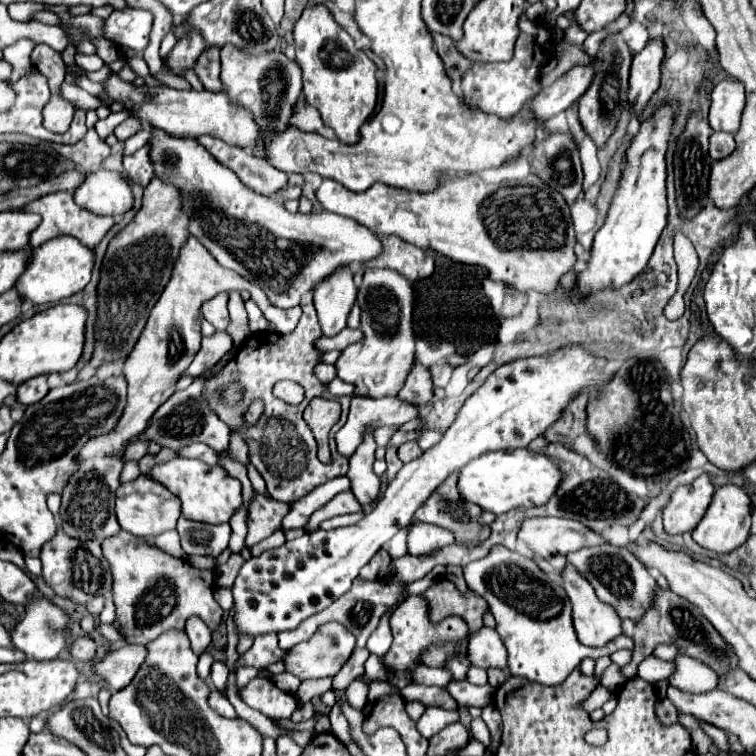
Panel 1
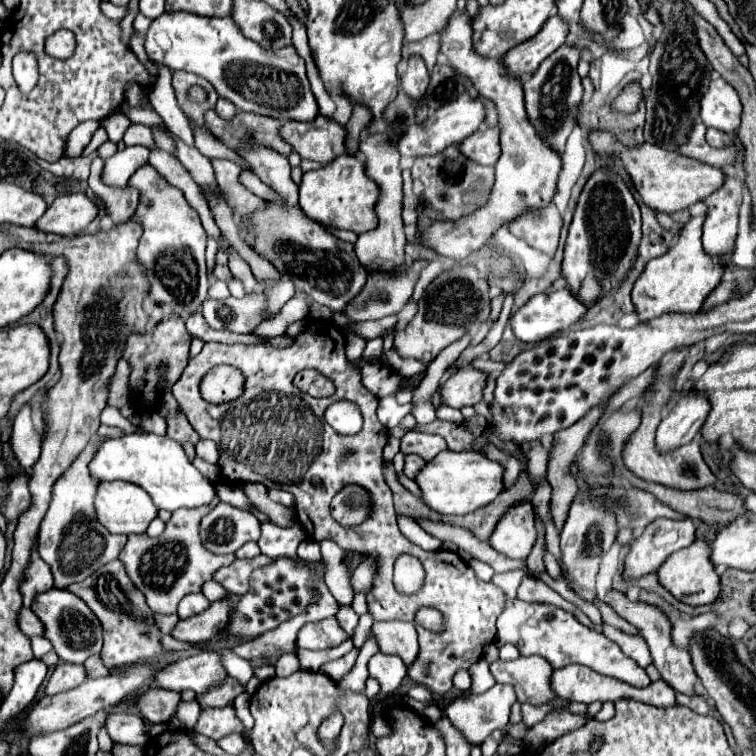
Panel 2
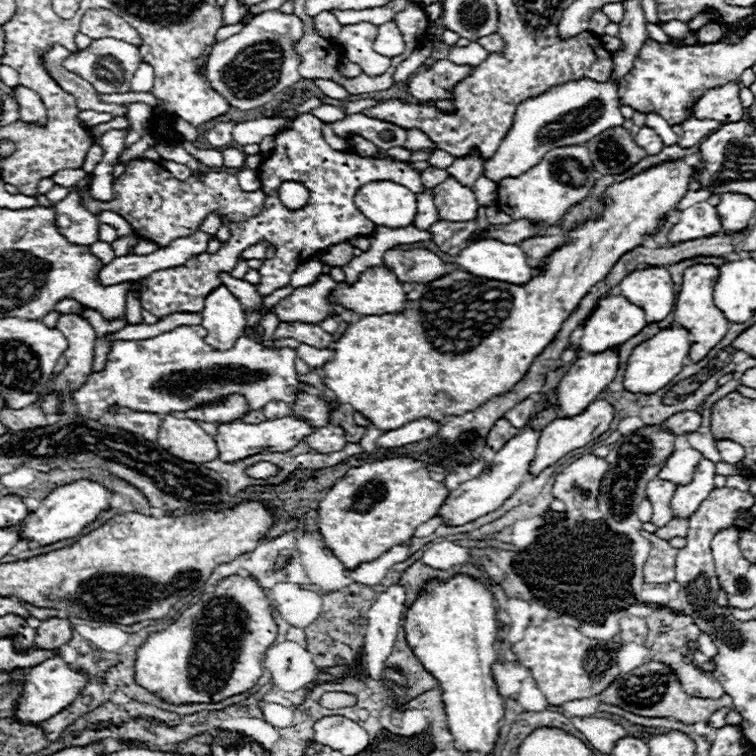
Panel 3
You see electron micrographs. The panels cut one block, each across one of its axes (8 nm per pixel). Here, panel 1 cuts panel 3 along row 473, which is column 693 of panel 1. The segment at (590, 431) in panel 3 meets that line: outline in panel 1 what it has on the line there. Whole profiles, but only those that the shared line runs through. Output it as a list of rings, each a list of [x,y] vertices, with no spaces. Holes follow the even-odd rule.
[[[726,484],[714,492],[714,500],[706,516],[700,520],[698,528],[694,528],[692,538],[706,550],[712,550],[716,554],[730,554],[732,550],[740,548],[746,542],[748,530],[750,530],[750,498],[742,488]]]

